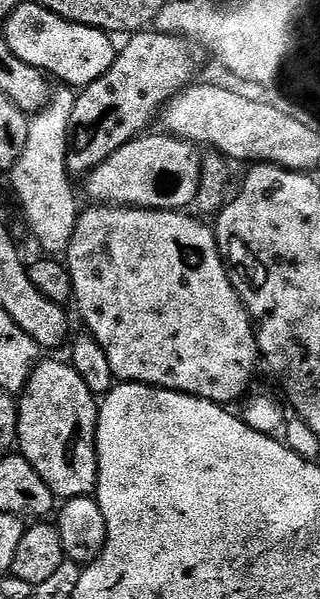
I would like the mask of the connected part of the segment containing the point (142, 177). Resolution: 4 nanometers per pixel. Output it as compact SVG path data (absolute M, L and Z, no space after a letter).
M171 133L164 135L141 134L126 145L122 145L112 155L107 155L87 176L88 195L92 201L107 201L112 205L127 205L130 207L151 207L157 211L169 209L188 209L196 202L199 189L201 156L197 144L189 143L187 139L178 139Z

